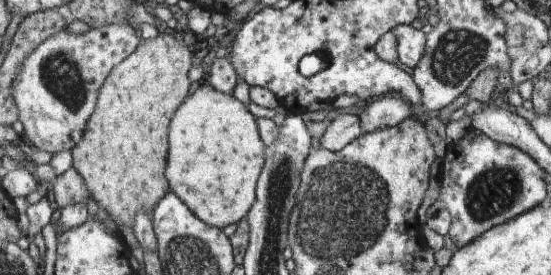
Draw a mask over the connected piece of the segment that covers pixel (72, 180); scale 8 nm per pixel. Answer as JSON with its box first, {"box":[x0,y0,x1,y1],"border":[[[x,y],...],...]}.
{"box":[48,167,91,210],"border":[[[73,167],[58,176],[48,188],[57,210],[72,204],[86,205],[91,196],[84,180]]]}

